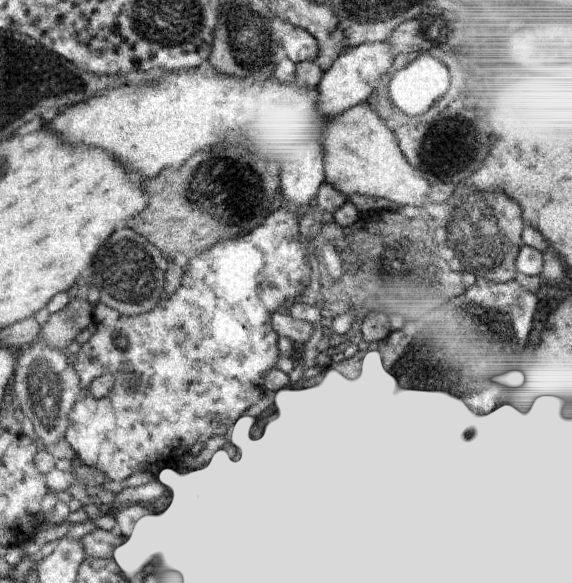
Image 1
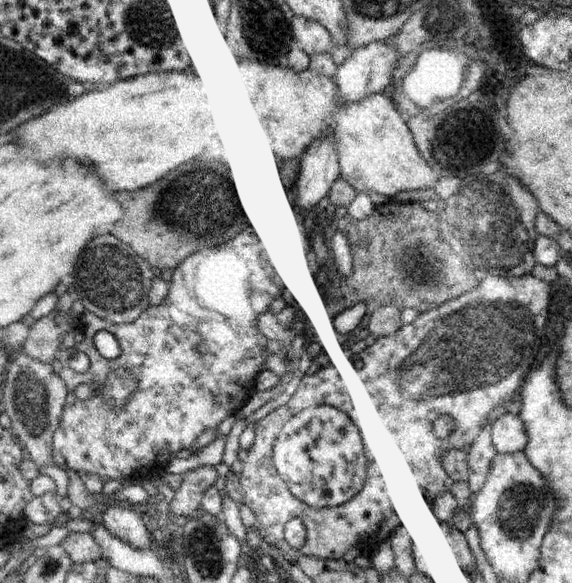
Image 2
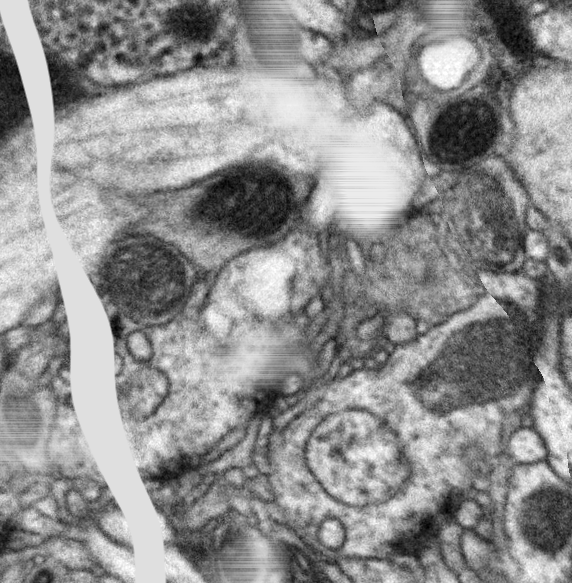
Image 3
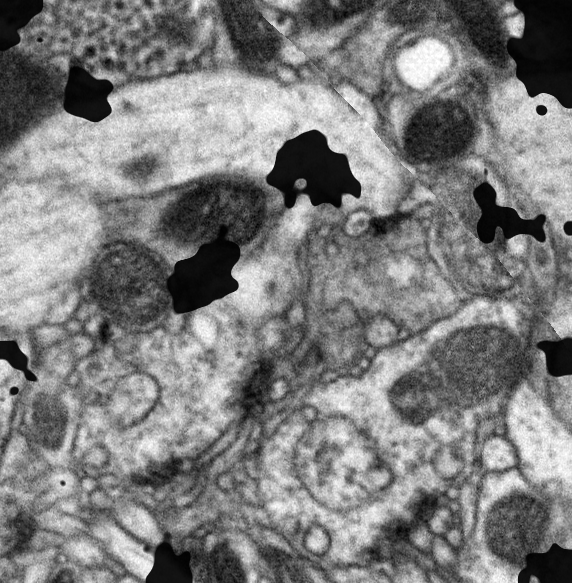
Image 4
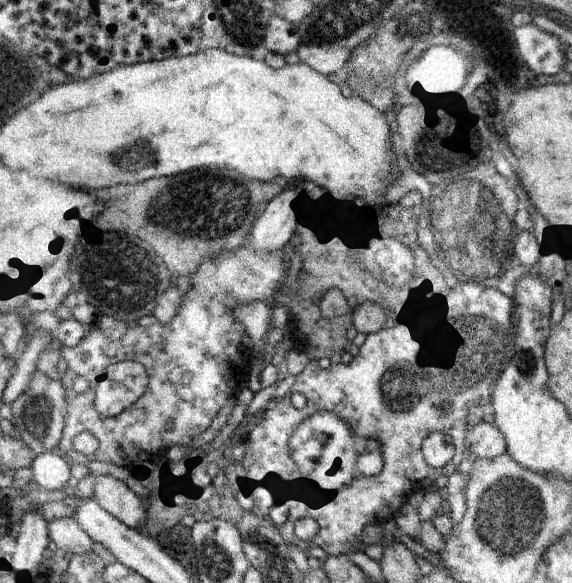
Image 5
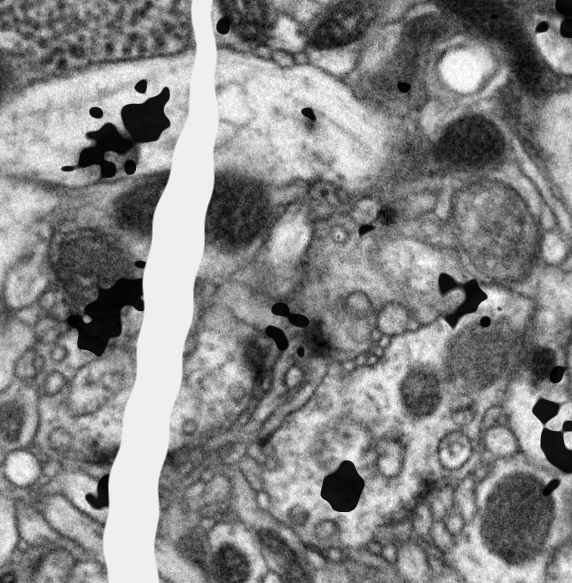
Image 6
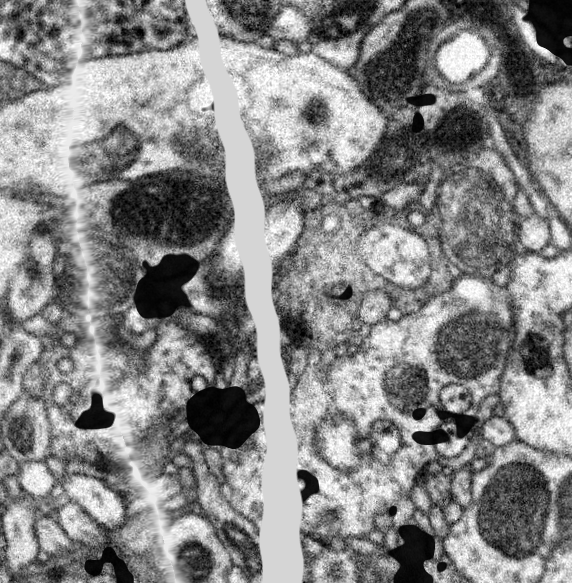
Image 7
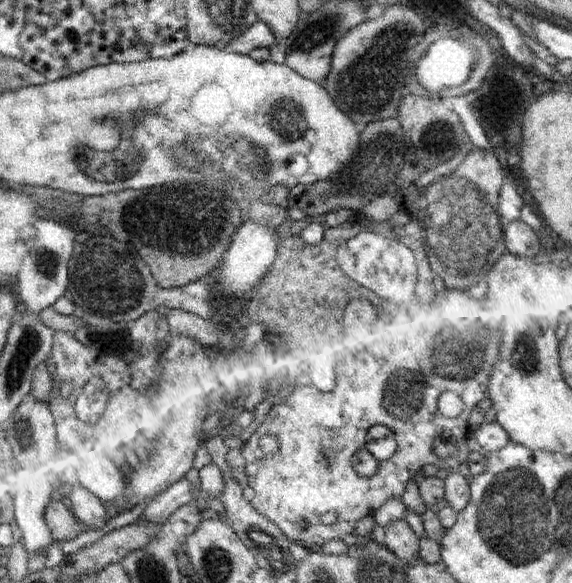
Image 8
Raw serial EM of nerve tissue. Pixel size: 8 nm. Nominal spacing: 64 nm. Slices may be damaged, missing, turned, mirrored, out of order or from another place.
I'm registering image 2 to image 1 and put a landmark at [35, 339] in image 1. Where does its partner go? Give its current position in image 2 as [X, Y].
[22, 345]

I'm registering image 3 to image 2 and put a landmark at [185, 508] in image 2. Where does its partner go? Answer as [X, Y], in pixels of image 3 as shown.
[216, 510]

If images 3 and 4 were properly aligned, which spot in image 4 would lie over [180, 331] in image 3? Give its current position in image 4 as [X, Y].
[168, 336]

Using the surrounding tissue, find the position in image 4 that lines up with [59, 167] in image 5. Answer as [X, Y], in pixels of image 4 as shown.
[69, 179]

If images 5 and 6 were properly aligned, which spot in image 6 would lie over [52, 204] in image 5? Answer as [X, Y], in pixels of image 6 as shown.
[29, 202]

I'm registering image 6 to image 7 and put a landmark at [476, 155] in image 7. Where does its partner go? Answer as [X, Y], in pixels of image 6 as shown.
[494, 165]

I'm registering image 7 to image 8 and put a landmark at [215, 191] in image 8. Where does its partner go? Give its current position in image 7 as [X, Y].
[207, 183]

